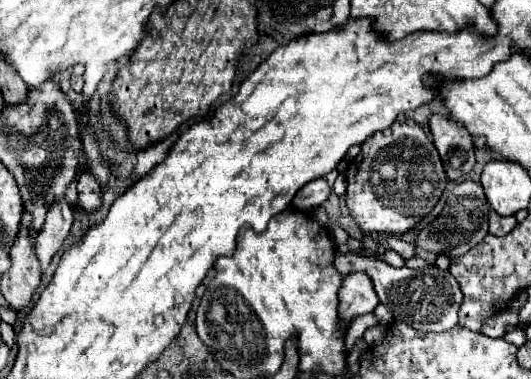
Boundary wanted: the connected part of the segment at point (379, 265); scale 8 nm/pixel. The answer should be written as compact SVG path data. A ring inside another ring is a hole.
M337 252L335 270L341 272L341 276L349 276L351 272L367 272L379 296L379 302L393 314L397 322L405 322L421 332L445 332L457 326L457 310L463 294L459 290L459 284L447 270L439 270L435 266L427 266L421 270L411 270L407 266L395 268L377 256L363 256L357 252Z

